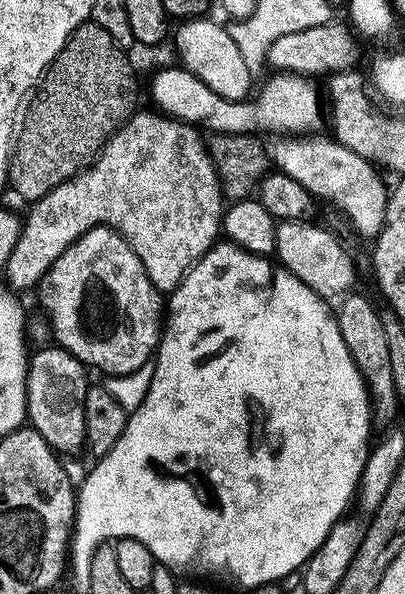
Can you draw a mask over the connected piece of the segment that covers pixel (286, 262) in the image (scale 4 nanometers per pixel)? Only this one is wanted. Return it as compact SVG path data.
M307 219L281 221L276 227L276 251L275 255L279 263L294 274L314 294L325 298L343 297L353 291L352 283L356 280L356 268L352 265L352 256L344 249L342 241L332 233L316 224L308 224Z

